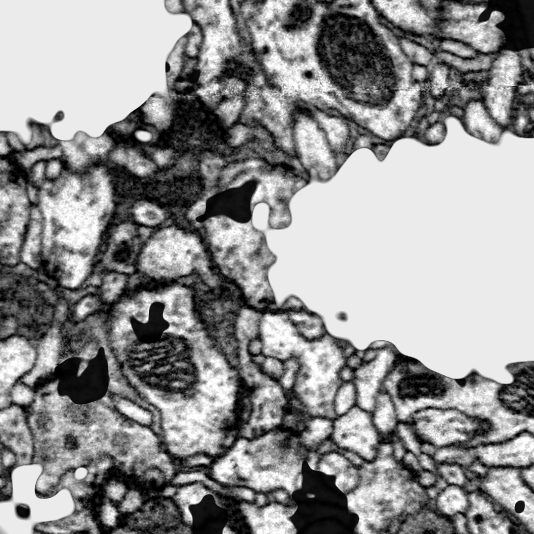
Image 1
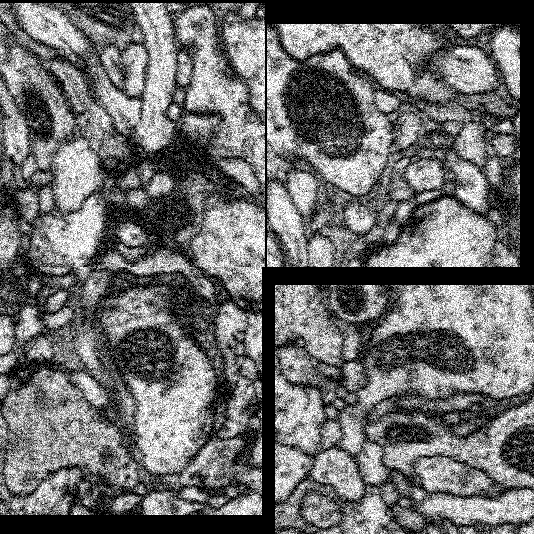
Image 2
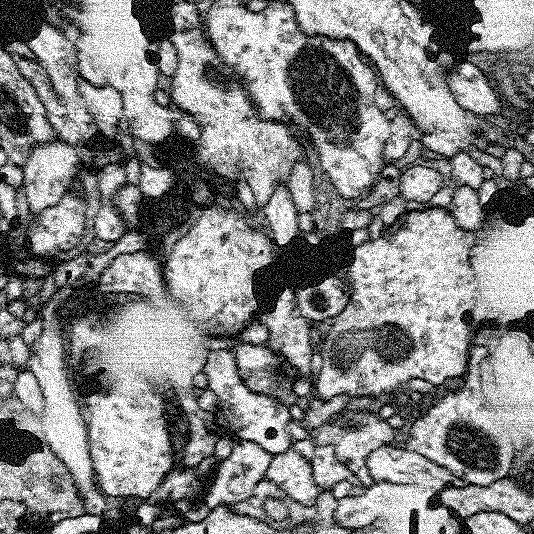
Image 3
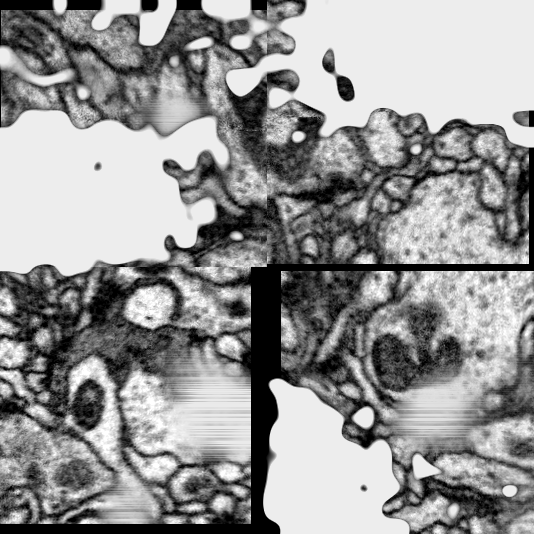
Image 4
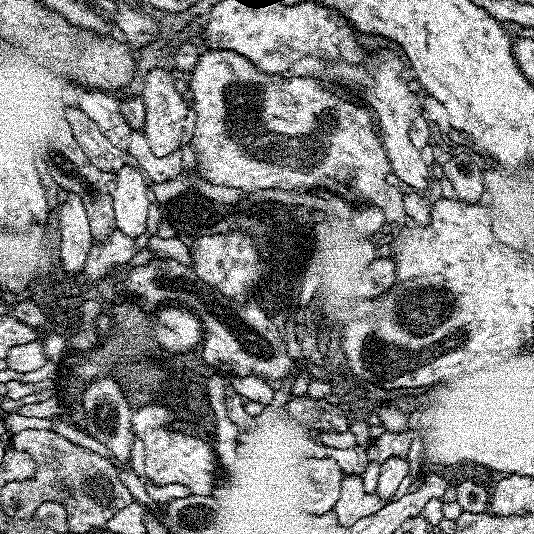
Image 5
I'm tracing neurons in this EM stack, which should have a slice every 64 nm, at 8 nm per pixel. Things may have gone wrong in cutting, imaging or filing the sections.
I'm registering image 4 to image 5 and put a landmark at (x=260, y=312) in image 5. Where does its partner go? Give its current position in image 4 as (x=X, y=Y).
(x=245, y=284)

